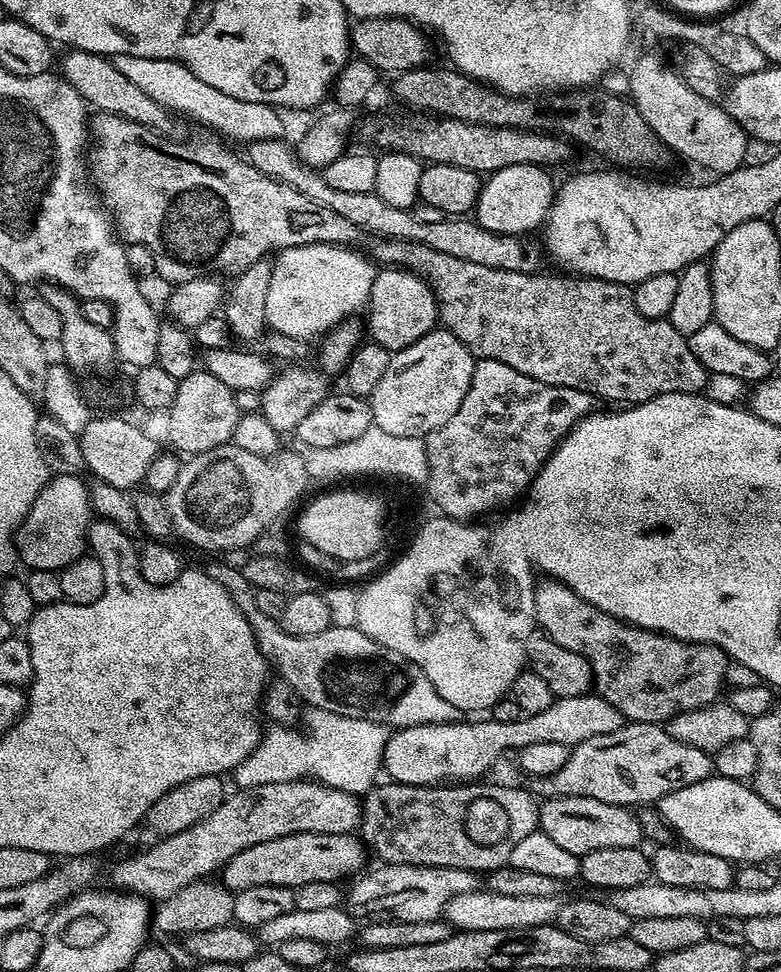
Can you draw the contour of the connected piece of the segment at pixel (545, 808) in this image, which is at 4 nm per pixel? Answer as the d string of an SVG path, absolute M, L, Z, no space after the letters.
M554 796L540 804L539 831L551 838L562 850L582 857L590 850L606 850L606 846L635 848L641 843L642 829L639 817L625 805L598 802L598 798L581 796Z

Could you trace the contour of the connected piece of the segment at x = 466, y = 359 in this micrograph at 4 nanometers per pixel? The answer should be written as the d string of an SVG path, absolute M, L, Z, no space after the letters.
M427 332L425 336L418 338L418 342L406 346L401 352L392 353L390 366L386 366L386 375L382 382L378 382L378 386L374 386L370 397L373 425L386 434L426 438L431 432L450 422L450 418L454 418L454 410L462 406L462 398L466 398L466 390L470 390L475 365L476 360L472 353L453 332Z

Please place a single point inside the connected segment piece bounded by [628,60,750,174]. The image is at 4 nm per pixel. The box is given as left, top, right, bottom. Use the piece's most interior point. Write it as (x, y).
(697, 129)

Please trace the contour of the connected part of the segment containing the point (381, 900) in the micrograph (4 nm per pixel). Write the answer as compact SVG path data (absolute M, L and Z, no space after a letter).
M391 862L381 868L369 867L363 874L357 875L351 881L352 889L346 892L346 908L353 917L361 918L368 922L377 920L401 920L402 922L430 922L439 920L444 915L444 908L450 902L450 898L458 898L458 894L477 891L477 873L458 870L457 868L431 868L430 866L418 866L403 862Z

